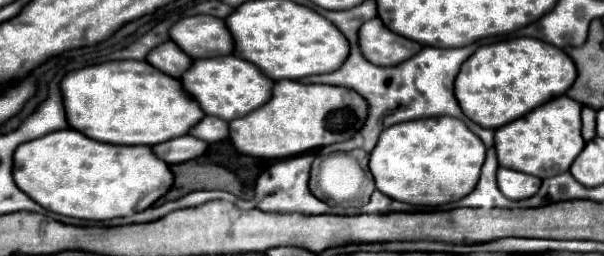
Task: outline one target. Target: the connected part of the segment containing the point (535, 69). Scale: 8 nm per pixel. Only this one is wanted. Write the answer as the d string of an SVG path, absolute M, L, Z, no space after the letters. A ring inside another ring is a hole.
M511 38L483 46L463 62L455 78L455 98L469 120L497 130L547 100L563 96L575 78L577 68L573 60L557 46L539 42L537 38Z

